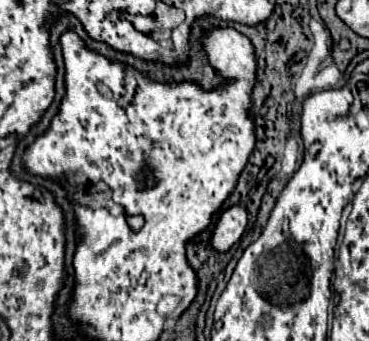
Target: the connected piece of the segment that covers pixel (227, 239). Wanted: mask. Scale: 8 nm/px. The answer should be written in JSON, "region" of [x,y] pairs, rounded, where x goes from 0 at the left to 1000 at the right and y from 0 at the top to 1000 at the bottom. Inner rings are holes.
{"region":[[[642,601],[642,607],[604,619],[583,660],[583,677],[577,677],[577,701],[572,701],[577,724],[599,742],[615,736],[631,713],[642,713],[653,701],[669,660],[675,660],[675,648],[669,648],[664,607]]]}

